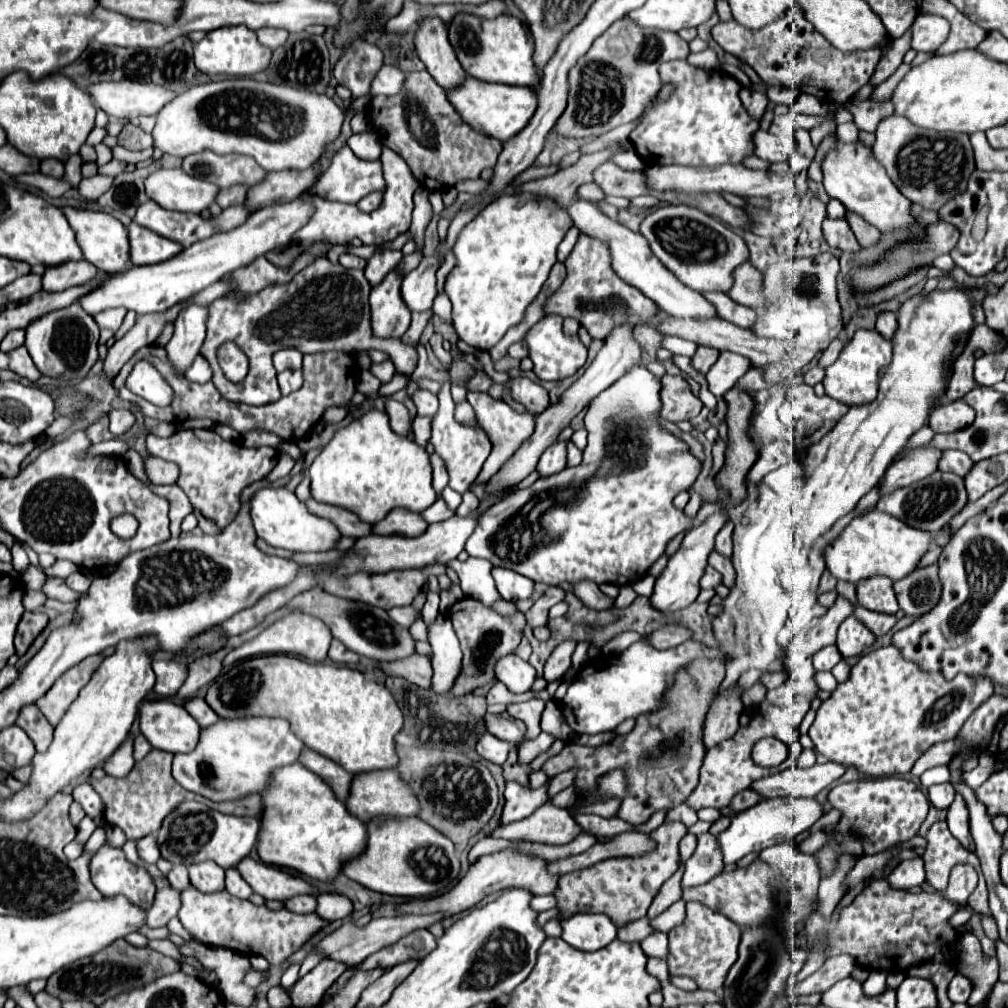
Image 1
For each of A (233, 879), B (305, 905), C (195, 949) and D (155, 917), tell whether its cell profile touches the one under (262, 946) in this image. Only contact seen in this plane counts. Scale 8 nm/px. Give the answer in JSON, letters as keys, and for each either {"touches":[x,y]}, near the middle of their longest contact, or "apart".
{"A":{"touches":[235,896]},"B":{"touches":[298,912]},"C":{"touches":[221,946]},"D":{"touches":[180,903]}}

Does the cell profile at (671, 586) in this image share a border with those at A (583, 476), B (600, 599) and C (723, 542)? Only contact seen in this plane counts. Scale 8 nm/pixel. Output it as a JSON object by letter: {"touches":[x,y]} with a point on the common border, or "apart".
{"A":{"touches":[704,520]},"B":"apart","C":{"touches":[718,532]}}

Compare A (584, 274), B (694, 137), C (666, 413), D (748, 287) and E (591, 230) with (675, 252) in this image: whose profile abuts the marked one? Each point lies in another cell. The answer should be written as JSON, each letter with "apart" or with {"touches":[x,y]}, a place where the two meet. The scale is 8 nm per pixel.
{"A":"apart","B":"apart","C":"apart","D":{"touches":[732,272]},"E":{"touches":[666,266]}}

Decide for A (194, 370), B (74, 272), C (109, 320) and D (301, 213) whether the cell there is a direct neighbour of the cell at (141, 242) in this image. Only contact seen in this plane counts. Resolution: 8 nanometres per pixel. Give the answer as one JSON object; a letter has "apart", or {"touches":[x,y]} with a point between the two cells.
{"A":"apart","B":"apart","C":"apart","D":{"touches":[158,262]}}

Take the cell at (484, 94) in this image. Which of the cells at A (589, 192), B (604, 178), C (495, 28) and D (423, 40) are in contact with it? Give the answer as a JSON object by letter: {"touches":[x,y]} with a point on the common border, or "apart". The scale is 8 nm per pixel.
{"A":"apart","B":"apart","C":{"touches":[500,83]},"D":{"touches":[460,86]}}

